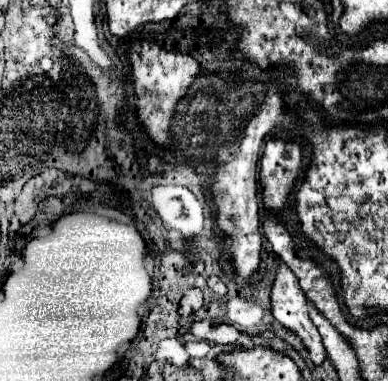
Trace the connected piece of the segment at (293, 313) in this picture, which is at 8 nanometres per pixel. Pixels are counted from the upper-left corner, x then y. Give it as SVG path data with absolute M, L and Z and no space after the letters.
M275 257L275 263L277 263L277 275L271 287L273 317L287 329L295 331L303 339L305 347L311 351L311 361L315 365L321 365L325 359L325 347L321 343L319 331L309 319L305 293L299 287L295 273L291 273L291 269L279 257Z

